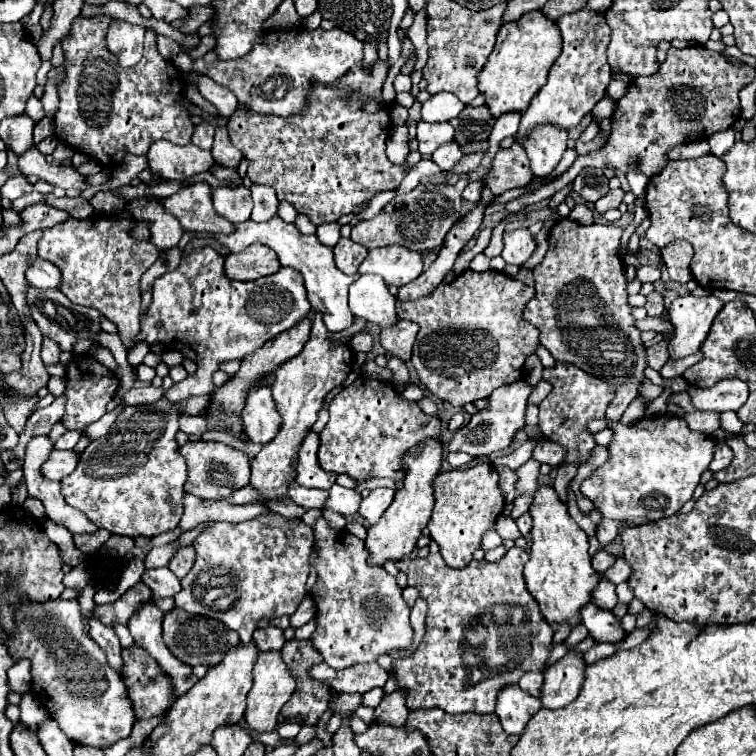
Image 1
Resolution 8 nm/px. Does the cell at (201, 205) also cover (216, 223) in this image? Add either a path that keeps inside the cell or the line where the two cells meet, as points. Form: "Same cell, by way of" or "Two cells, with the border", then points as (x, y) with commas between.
Same cell, by way of (204, 218)

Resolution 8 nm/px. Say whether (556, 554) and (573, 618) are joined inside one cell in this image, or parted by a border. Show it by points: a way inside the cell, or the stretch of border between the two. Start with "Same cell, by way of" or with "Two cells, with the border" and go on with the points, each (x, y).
Same cell, by way of (567, 611)

